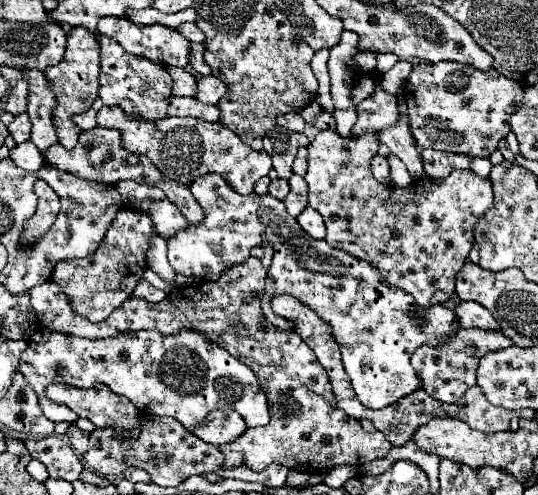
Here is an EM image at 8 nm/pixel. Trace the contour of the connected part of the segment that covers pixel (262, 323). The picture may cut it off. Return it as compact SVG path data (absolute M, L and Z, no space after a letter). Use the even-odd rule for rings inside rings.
M250 256L244 264L226 270L218 282L174 288L162 302L152 304L130 296L110 314L110 318L98 324L92 324L88 318L70 310L68 296L62 294L62 288L52 280L34 286L30 290L30 300L40 324L54 326L54 330L66 330L68 334L86 338L110 338L114 334L136 330L176 334L182 328L196 328L244 362L256 374L258 384L268 396L270 424L264 428L248 428L234 442L222 444L220 450L226 458L226 466L246 464L252 470L264 470L268 464L278 462L286 468L320 474L340 464L360 466L388 454L390 442L386 442L386 436L380 432L364 432L358 420L334 406L336 398L330 380L310 346L304 344L294 330L280 330L266 322L260 310L264 280L266 268L262 268L258 258Z

